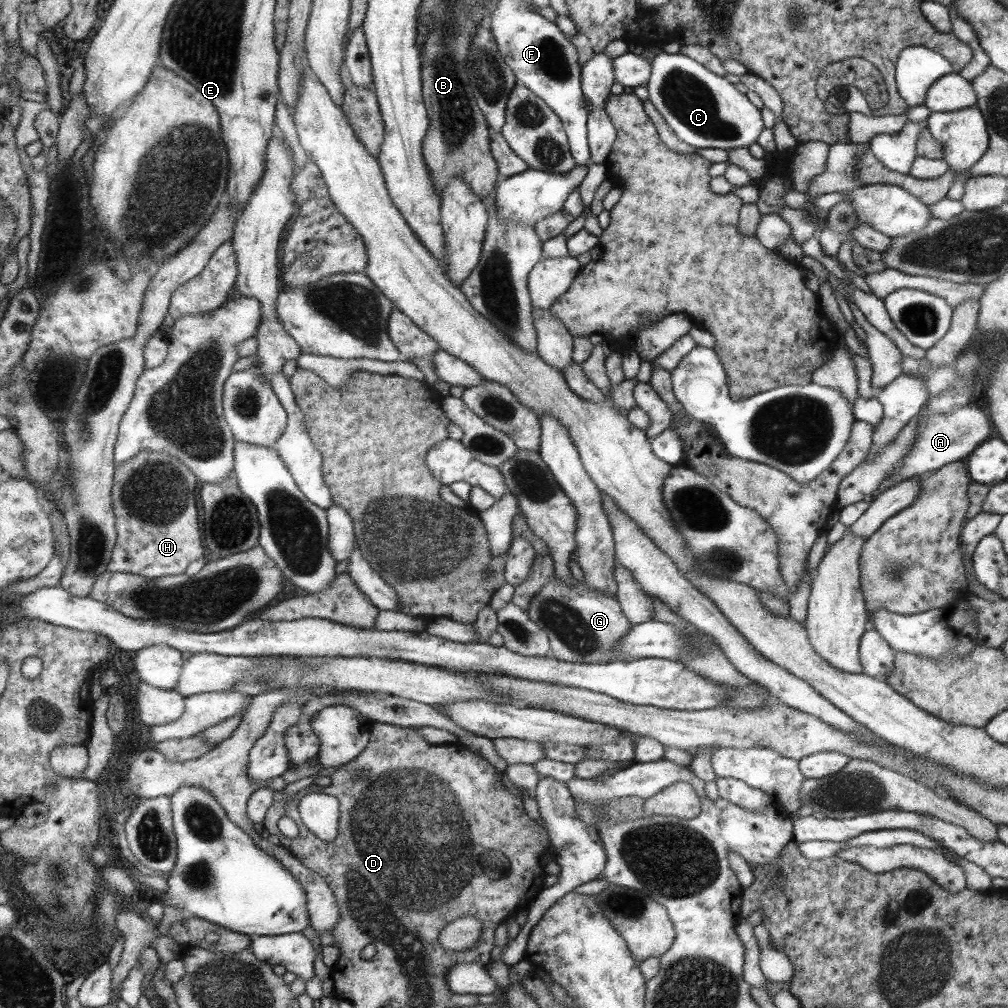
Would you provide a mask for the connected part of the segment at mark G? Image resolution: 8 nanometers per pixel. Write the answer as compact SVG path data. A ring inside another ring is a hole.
M552 576L528 602L528 616L546 633L551 642L549 655L577 664L601 664L615 660L614 646L633 626L616 599L590 588L569 587Z

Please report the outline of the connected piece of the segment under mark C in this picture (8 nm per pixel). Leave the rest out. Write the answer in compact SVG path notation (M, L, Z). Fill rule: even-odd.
M659 50L650 62L650 75L645 87L648 99L663 118L663 122L671 128L673 134L693 148L720 148L729 150L735 147L748 147L755 143L759 132L764 128L762 111L752 105L748 98L724 76L709 72L704 65L697 63L691 56L681 52L666 53Z

